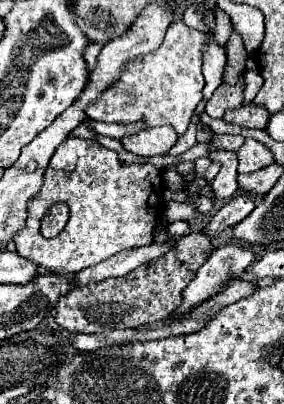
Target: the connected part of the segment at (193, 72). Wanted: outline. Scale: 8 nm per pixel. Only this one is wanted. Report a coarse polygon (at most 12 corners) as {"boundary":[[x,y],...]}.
{"boundary":[[174,21],[84,113],[172,125],[202,101],[206,35]]}

